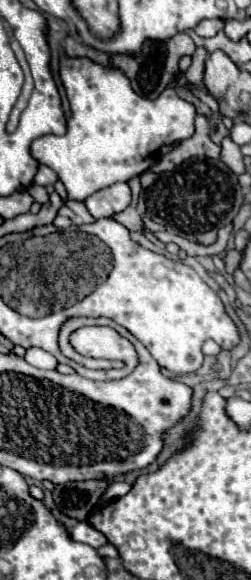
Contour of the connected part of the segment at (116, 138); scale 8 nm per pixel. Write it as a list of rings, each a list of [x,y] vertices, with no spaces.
[[[60,55],[60,79],[72,107],[66,135],[44,135],[32,143],[32,157],[52,167],[72,199],[84,201],[98,189],[138,177],[182,141],[194,135],[196,109],[166,87],[158,99],[140,97],[124,71],[86,57]]]

